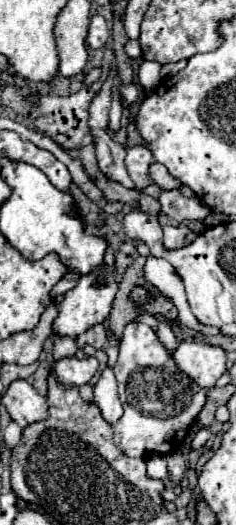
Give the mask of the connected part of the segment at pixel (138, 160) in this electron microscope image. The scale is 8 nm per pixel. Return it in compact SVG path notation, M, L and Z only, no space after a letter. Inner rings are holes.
M140 144L136 148L128 148L126 156L126 168L136 184L136 190L146 186L148 180L148 166L152 164L152 152L148 144Z

